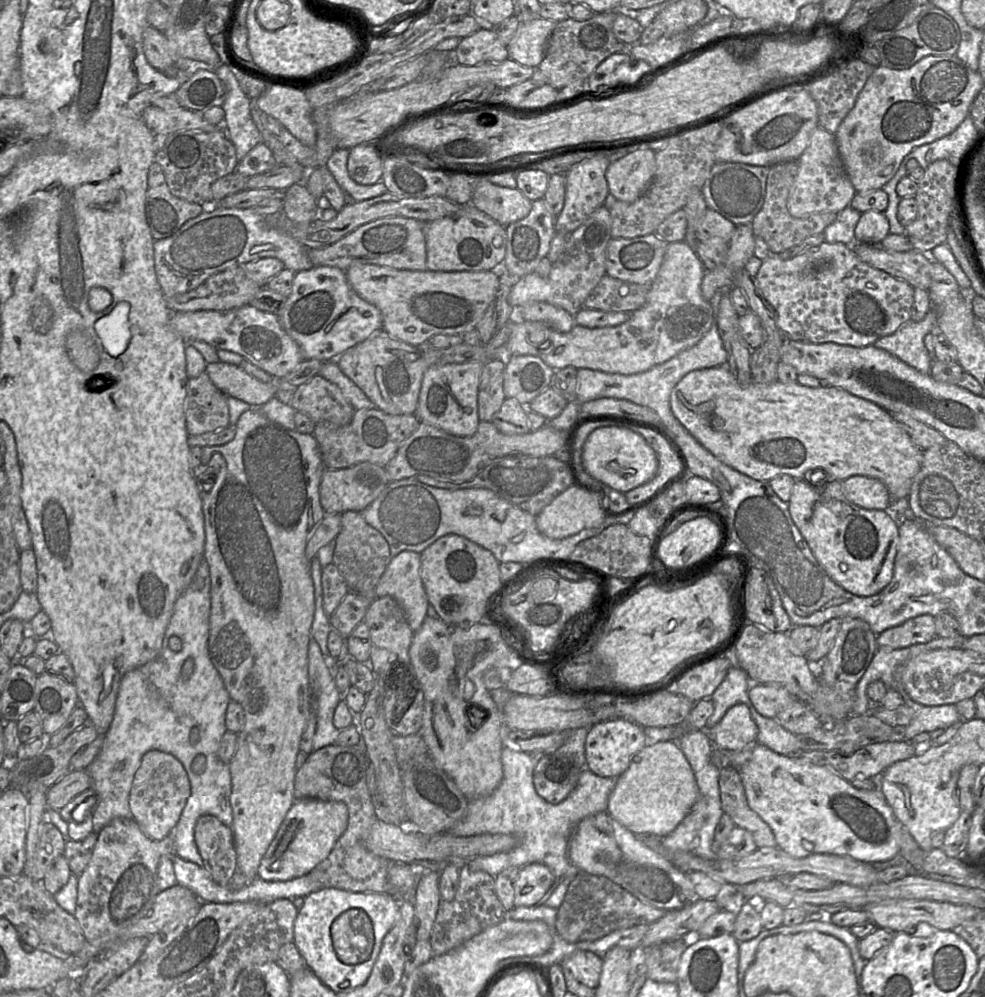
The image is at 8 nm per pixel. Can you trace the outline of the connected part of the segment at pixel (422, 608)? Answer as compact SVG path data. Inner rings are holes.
M400 552L391 558L374 590L376 597L390 596L398 602L413 632L421 627L429 605L420 565L420 554Z

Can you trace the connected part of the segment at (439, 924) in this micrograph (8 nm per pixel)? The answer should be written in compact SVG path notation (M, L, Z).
M460 862L459 888L452 901L441 899L437 916L430 936L434 955L443 955L467 940L483 932L487 928L499 924L508 918L508 911L515 908L515 881L520 868L509 867L496 877L483 872L474 871L466 862Z

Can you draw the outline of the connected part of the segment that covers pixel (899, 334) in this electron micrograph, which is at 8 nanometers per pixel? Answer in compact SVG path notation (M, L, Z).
M932 303L923 320L910 319L893 334L878 339L873 346L889 352L921 373L929 374L933 359L924 345L924 337L931 332L941 332Z

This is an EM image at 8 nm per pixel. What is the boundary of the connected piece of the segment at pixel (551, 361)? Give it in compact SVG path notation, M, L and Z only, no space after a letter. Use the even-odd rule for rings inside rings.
M670 242L645 304L631 312L625 322L600 328L575 323L569 332L561 333L543 322L525 321L515 315L511 320L512 333L506 343L507 356L536 356L554 370L588 368L623 375L645 372L695 345L709 331L713 308L701 293L705 271L703 263L687 242Z

